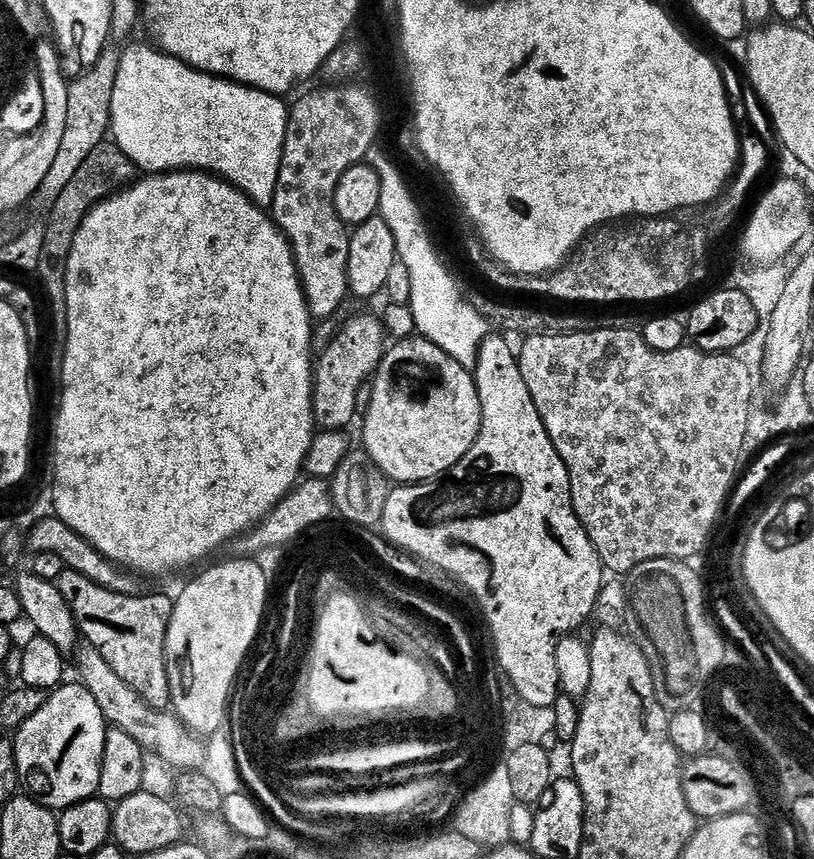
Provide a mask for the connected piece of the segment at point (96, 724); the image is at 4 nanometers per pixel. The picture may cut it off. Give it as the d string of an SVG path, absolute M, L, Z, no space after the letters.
M68 683L51 689L42 708L14 732L17 770L23 787L53 810L69 808L99 793L103 751L110 727L94 694L83 683Z

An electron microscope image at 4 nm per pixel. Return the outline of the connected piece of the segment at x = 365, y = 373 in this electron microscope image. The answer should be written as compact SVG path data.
M352 316L332 340L328 356L319 357L314 372L312 401L317 425L321 429L347 429L352 419L357 419L356 403L360 400L360 387L367 385L376 374L386 351L384 324L376 316Z

